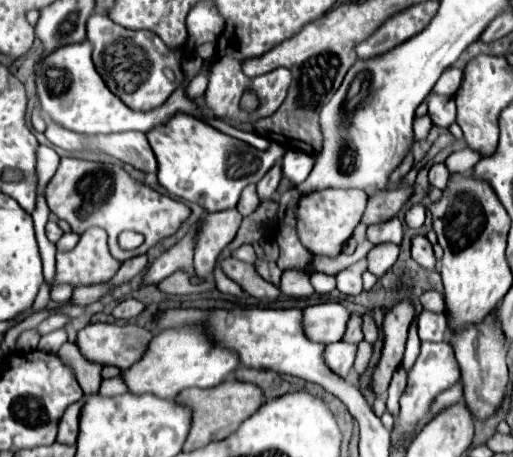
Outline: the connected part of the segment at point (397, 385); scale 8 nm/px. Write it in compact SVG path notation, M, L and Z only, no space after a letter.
M400 366L400 368L396 370L396 374L392 376L392 382L390 382L390 388L388 388L388 412L390 412L394 418L398 418L398 414L400 414L398 400L400 400L400 396L404 394L406 380L408 380L406 370Z

